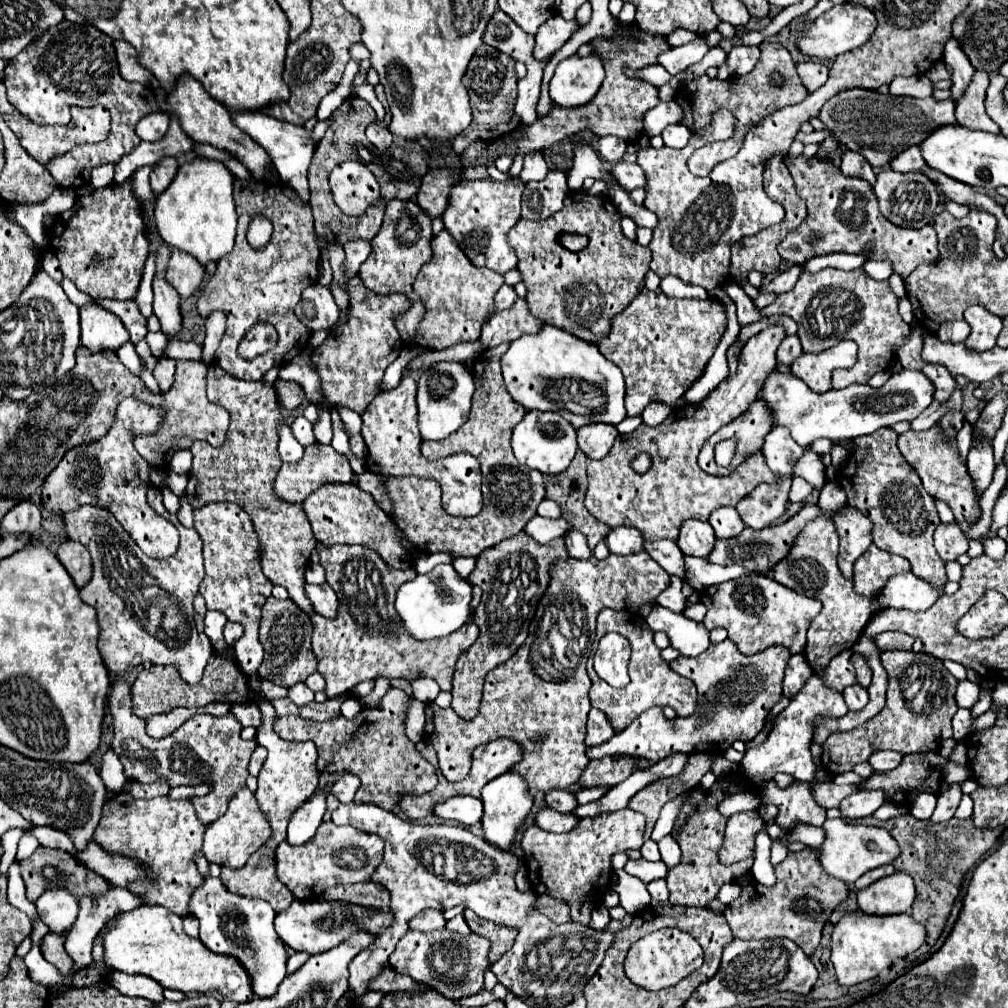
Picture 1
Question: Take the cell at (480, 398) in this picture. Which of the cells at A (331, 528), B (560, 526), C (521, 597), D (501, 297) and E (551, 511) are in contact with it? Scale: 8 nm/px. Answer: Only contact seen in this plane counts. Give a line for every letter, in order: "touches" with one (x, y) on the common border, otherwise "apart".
A: touches (397, 525)
B: touches (529, 520)
C: touches (500, 542)
D: apart
E: touches (537, 506)

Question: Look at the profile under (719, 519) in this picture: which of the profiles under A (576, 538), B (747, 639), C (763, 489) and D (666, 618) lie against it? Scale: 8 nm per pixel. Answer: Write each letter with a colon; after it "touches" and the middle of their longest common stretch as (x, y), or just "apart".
A: apart
B: apart
C: touches (740, 516)
D: apart

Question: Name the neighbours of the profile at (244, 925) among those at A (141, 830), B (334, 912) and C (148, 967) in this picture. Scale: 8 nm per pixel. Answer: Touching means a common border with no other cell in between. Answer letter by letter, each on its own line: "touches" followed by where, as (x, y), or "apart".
A: touches (192, 894)
B: touches (278, 934)
C: touches (234, 957)

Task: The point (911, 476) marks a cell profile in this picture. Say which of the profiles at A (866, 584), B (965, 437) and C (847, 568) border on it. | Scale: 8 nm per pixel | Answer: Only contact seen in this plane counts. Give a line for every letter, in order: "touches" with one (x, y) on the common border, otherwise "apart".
A: touches (894, 553)
B: apart
C: touches (865, 516)

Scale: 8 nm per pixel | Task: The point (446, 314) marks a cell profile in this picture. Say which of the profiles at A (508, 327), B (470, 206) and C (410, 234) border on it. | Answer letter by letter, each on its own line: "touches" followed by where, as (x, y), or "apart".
A: touches (483, 325)
B: touches (469, 258)
C: touches (416, 292)

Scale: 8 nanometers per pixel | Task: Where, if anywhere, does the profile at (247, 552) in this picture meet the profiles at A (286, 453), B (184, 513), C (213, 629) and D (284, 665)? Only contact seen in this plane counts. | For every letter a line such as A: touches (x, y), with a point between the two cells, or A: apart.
A: apart
B: touches (193, 517)
C: touches (220, 611)
D: touches (258, 636)

